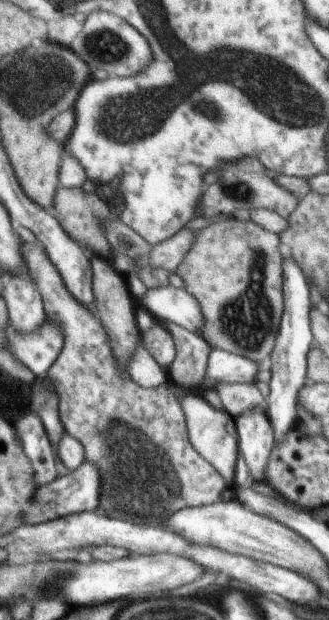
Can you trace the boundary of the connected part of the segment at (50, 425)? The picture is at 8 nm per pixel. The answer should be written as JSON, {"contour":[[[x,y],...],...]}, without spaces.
{"contour":[[[36,378],[32,383],[32,408],[33,412],[40,415],[42,423],[44,423],[46,431],[54,445],[54,453],[56,460],[61,462],[58,458],[57,449],[61,437],[65,433],[62,420],[59,416],[59,397],[55,387],[44,378]]]}

